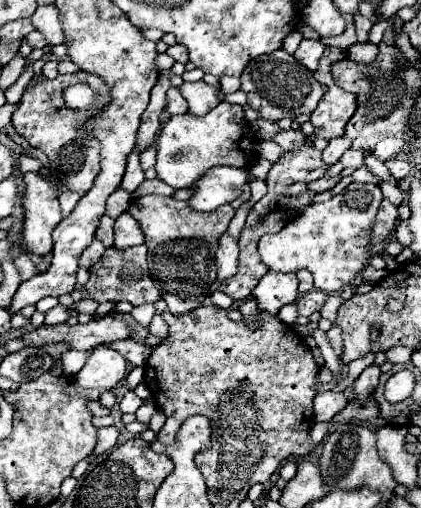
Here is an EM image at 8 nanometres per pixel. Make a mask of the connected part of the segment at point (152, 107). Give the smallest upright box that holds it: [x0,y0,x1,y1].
[137,71,171,151]

